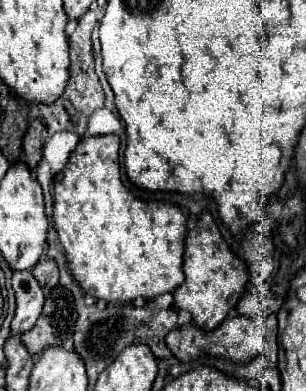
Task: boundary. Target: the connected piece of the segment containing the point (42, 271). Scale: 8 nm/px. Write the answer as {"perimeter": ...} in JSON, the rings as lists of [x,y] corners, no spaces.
{"perimeter":[[[43,258],[43,260],[39,260],[39,262],[35,264],[33,276],[37,278],[37,282],[39,282],[43,288],[51,290],[51,288],[57,286],[57,282],[59,282],[59,268],[57,268],[55,260]]]}

